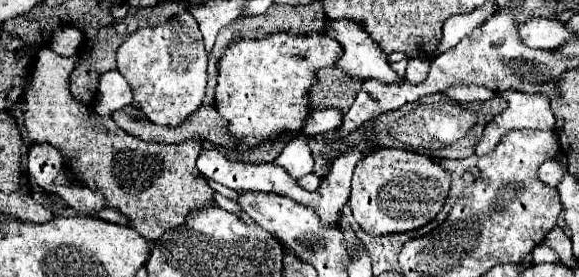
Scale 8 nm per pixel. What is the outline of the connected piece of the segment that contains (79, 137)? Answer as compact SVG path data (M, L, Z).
M41 48L37 52L35 60L35 70L33 70L33 84L25 92L27 104L25 104L25 126L29 136L37 142L49 142L57 146L63 152L63 162L65 168L69 168L75 174L75 180L79 184L89 186L91 190L101 192L109 206L119 210L121 214L131 218L131 226L141 232L147 240L157 240L161 238L167 230L181 226L187 216L191 216L197 208L213 206L213 188L209 182L201 176L197 170L197 154L201 152L201 146L205 138L191 138L179 144L159 144L159 142L143 142L125 130L121 130L111 116L99 116L95 114L95 108L91 104L83 104L75 100L69 92L69 76L77 66L77 56L59 56L51 48Z

